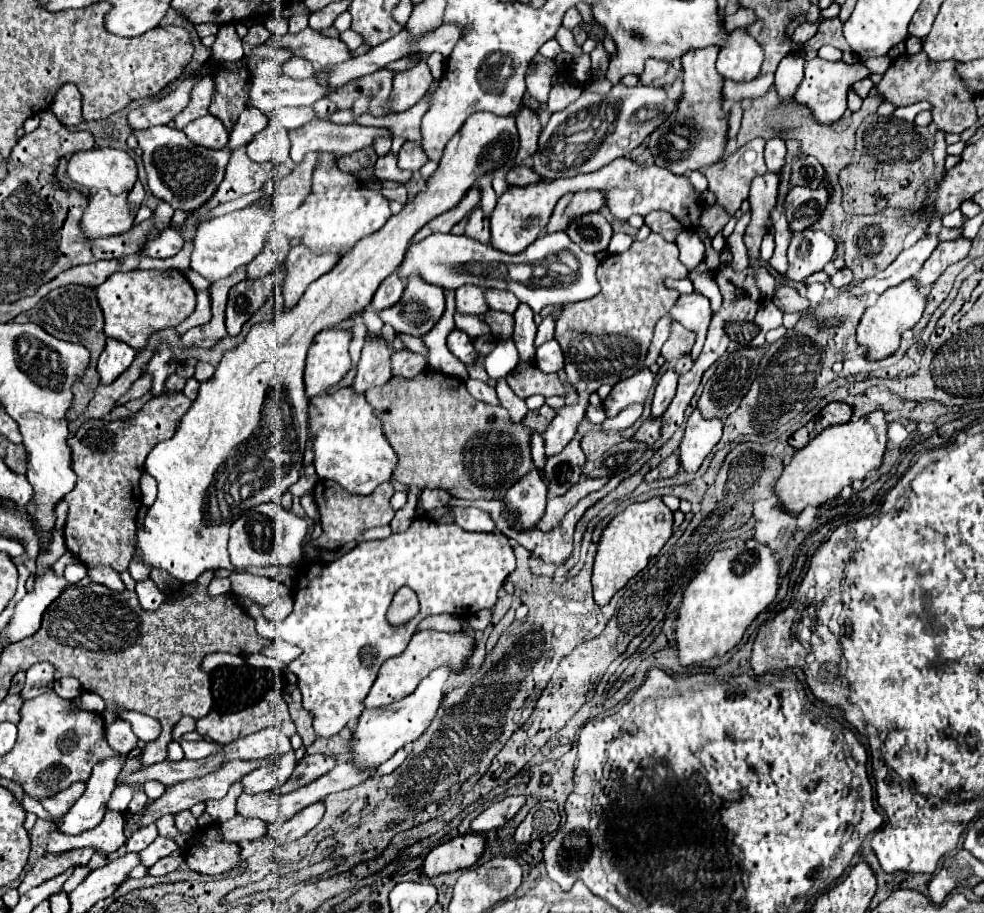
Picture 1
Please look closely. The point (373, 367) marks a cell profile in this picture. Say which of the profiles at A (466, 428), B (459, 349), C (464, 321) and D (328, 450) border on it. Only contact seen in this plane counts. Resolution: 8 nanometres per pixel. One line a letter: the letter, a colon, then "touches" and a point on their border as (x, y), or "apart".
A: touches (379, 385)
B: apart
C: apart
D: touches (356, 390)

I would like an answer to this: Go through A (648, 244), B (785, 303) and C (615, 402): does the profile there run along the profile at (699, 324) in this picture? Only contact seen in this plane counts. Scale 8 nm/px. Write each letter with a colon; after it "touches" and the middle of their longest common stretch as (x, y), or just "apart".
A: touches (673, 304)
B: apart
C: apart

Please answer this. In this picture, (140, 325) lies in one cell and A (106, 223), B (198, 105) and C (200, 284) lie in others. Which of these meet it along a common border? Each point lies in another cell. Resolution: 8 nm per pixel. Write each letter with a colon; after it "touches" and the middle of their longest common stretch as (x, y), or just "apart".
A: apart
B: apart
C: touches (191, 283)

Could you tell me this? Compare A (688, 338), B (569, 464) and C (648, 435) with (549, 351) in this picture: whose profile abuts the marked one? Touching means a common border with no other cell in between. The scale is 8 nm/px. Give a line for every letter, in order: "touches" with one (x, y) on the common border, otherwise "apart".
A: apart
B: apart
C: apart

